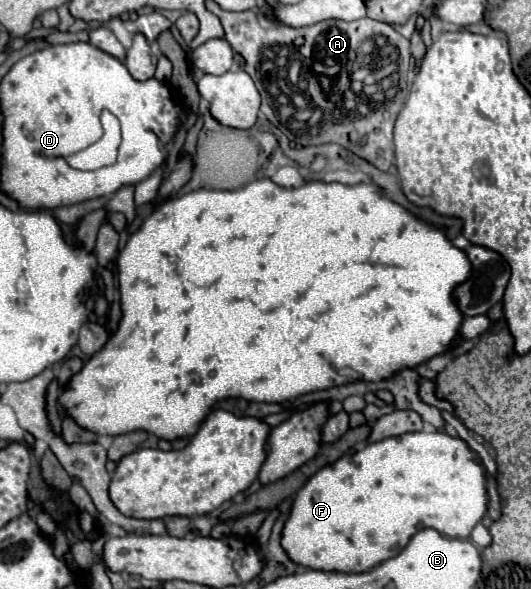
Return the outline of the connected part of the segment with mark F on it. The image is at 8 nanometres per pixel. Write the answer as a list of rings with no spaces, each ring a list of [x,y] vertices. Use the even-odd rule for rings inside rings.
[[[418,431],[418,433],[406,433],[406,435],[400,435],[400,437],[388,437],[388,439],[382,439],[378,443],[372,443],[372,445],[366,445],[362,451],[354,453],[354,455],[344,455],[340,457],[338,461],[334,461],[332,465],[326,465],[322,469],[318,469],[308,481],[306,485],[296,493],[294,497],[294,503],[292,503],[292,509],[290,509],[290,515],[284,523],[284,529],[282,529],[282,535],[280,535],[280,543],[282,543],[282,549],[286,551],[286,555],[302,565],[302,567],[310,567],[310,569],[318,569],[318,571],[340,571],[340,573],[362,573],[362,571],[370,571],[372,567],[380,565],[382,561],[390,559],[392,555],[398,555],[400,549],[408,543],[408,539],[420,531],[420,529],[436,529],[440,531],[440,535],[444,537],[468,537],[470,531],[474,529],[474,525],[484,517],[486,513],[486,505],[488,505],[488,495],[486,495],[486,477],[484,477],[484,465],[480,463],[478,455],[458,437],[450,437],[448,433],[444,431],[432,431],[432,433],[424,433],[424,431]]]

